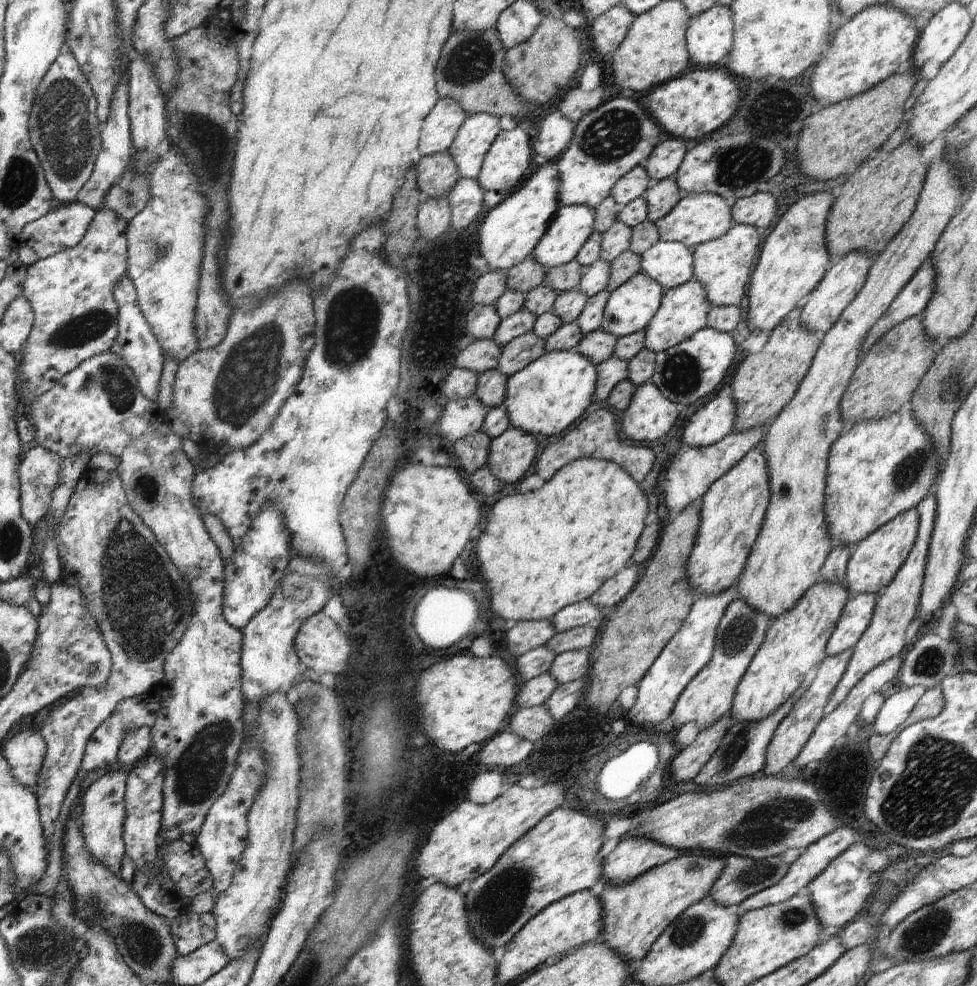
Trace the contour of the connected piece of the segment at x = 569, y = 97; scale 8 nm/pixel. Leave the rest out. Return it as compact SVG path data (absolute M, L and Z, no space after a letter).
M598 86L596 90L584 92L580 88L568 90L564 94L564 98L558 104L557 110L560 111L574 126L580 122L580 118L584 118L584 114L588 114L596 110L596 106L600 106L602 102L606 102L604 98L604 88Z

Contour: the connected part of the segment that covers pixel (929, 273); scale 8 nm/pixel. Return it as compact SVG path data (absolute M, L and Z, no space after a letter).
M927 259L920 269L914 274L914 278L908 282L907 286L898 294L898 297L886 313L870 330L864 344L862 344L862 355L866 354L868 348L880 340L888 330L894 326L923 313L932 298L932 292L936 286L936 272L932 262Z

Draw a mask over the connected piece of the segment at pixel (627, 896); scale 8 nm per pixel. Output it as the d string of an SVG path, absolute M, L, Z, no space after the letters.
M684 854L671 857L669 862L625 881L623 886L598 882L591 890L602 904L604 928L600 940L628 963L645 958L656 940L680 914L710 894L726 866L725 858L722 855L717 857Z

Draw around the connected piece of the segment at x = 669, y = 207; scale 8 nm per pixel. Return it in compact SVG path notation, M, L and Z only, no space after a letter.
M660 179L652 183L643 195L648 206L647 220L656 223L660 218L669 214L676 207L676 204L686 196L688 196L688 193L680 190L676 181L671 179Z

